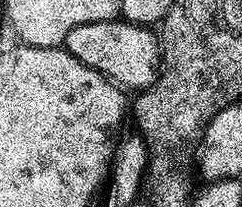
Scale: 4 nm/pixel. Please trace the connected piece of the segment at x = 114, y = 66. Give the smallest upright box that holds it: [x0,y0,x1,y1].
[63,18,162,90]

